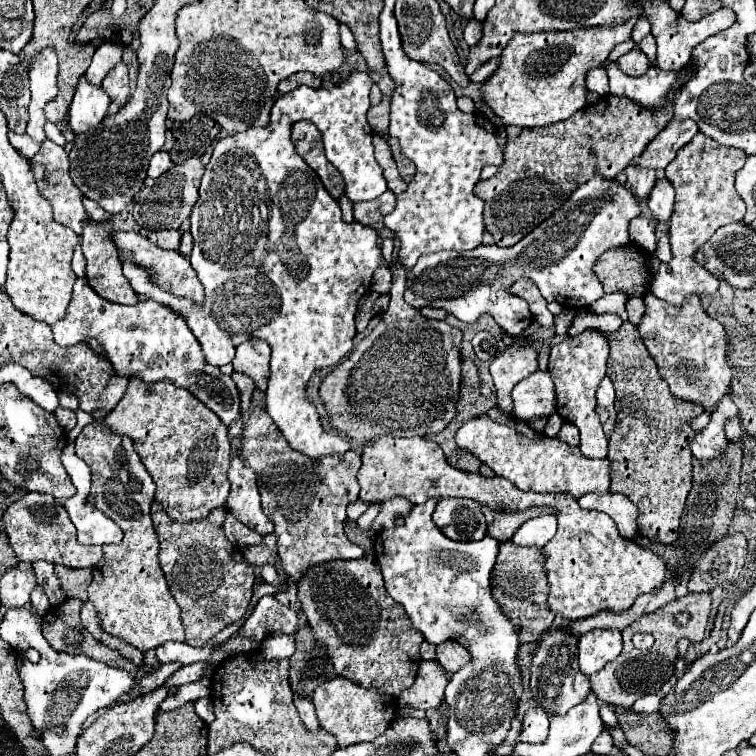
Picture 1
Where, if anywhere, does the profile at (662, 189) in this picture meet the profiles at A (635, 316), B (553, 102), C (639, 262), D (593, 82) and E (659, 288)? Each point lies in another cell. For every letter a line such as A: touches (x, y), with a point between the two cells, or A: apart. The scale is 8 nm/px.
A: apart
B: apart
C: apart
D: apart
E: touches (674, 195)

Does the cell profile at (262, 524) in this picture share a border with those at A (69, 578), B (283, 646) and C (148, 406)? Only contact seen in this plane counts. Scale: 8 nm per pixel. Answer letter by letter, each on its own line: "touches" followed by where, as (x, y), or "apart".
A: apart
B: apart
C: touches (228, 481)

